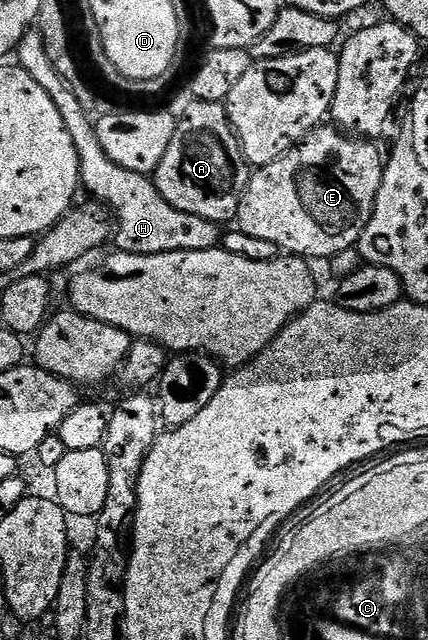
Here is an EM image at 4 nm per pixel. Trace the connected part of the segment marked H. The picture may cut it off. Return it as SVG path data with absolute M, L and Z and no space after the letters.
M30 30L17 43L16 56L16 67L21 68L27 74L31 74L31 78L35 78L35 82L39 82L39 86L43 86L43 90L47 90L47 94L51 98L51 102L55 102L59 114L63 114L63 126L67 130L67 134L71 134L71 142L75 142L75 150L79 154L79 166L81 167L80 187L84 191L86 188L93 195L90 197L111 213L112 219L115 221L116 251L150 256L151 254L167 254L168 252L211 250L222 243L222 225L211 222L207 218L199 218L199 214L183 214L183 210L175 210L175 206L171 206L171 202L167 202L163 198L163 194L159 194L157 185L153 183L149 176L127 170L123 166L111 162L111 158L107 158L107 154L103 154L103 146L99 146L99 138L97 137L94 121L83 110L79 98L75 98L73 87L67 82L63 82L59 70L55 70L55 66L51 66L51 60L47 58L47 46L43 46L43 38L40 32Z

